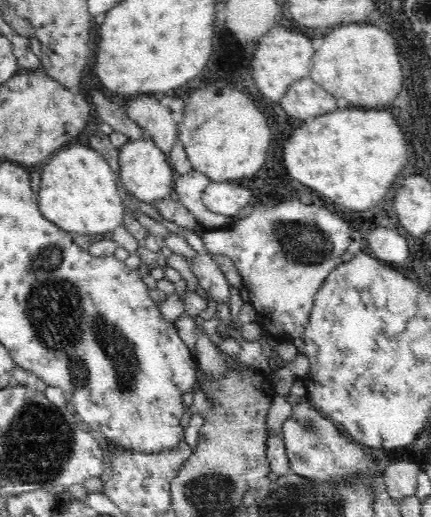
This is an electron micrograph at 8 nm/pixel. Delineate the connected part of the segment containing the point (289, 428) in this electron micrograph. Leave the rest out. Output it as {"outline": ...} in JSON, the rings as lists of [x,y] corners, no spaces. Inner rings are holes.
{"outline":[[[306,398],[293,405],[292,413],[282,425],[282,436],[285,442],[289,473],[314,481],[347,481],[359,469],[371,465],[371,451],[356,442],[340,426],[331,420],[321,417]]]}

